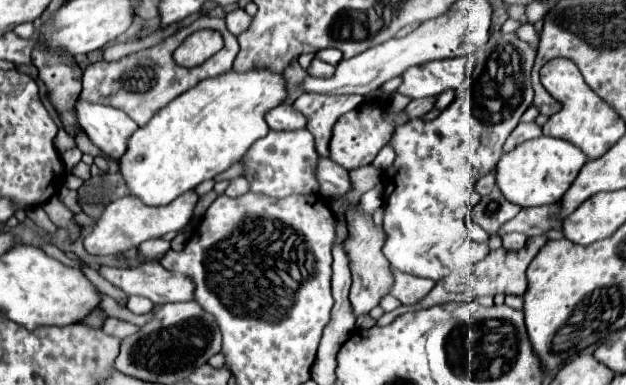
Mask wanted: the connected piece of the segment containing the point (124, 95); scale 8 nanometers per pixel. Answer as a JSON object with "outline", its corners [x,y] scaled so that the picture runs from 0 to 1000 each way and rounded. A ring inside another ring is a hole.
{"outline":[[[321,42],[315,47],[305,68],[289,73],[286,78],[286,114],[296,104],[296,94],[302,94],[312,78],[324,78],[324,73],[337,73],[337,78],[350,78],[359,119],[337,145],[331,161],[324,161],[321,171],[312,177],[289,177],[276,161],[276,135],[273,135],[273,197],[270,197],[270,171],[260,171],[257,161],[251,161],[235,130],[228,135],[216,135],[206,140],[187,161],[171,161],[171,156],[158,156],[149,161],[136,177],[133,192],[133,218],[136,218],[136,260],[139,265],[152,265],[152,270],[168,270],[168,275],[181,275],[196,286],[206,306],[212,306],[222,327],[232,327],[254,281],[267,275],[276,255],[283,255],[286,244],[292,244],[296,234],[308,229],[315,213],[327,208],[327,203],[340,203],[350,192],[359,192],[363,182],[369,182],[372,156],[382,135],[382,114],[379,99],[363,78],[359,52],[356,47],[340,47],[340,42]]]}

